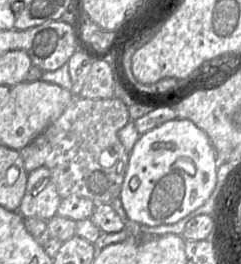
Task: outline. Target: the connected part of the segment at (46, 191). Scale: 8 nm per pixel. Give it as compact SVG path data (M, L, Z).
M40 167L28 174L26 191L18 212L24 219L34 217L49 221L57 215L61 200L50 170Z

